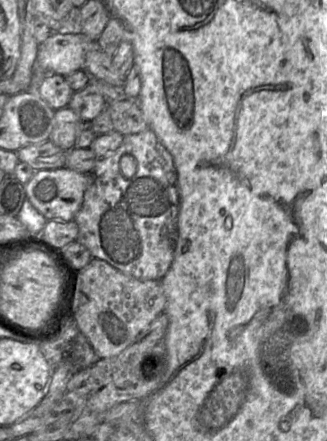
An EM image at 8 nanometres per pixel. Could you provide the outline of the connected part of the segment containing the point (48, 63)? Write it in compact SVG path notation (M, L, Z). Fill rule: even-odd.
M52 32L38 45L35 64L45 74L66 77L74 71L84 69L85 54L92 47L98 47L96 41L81 34Z

